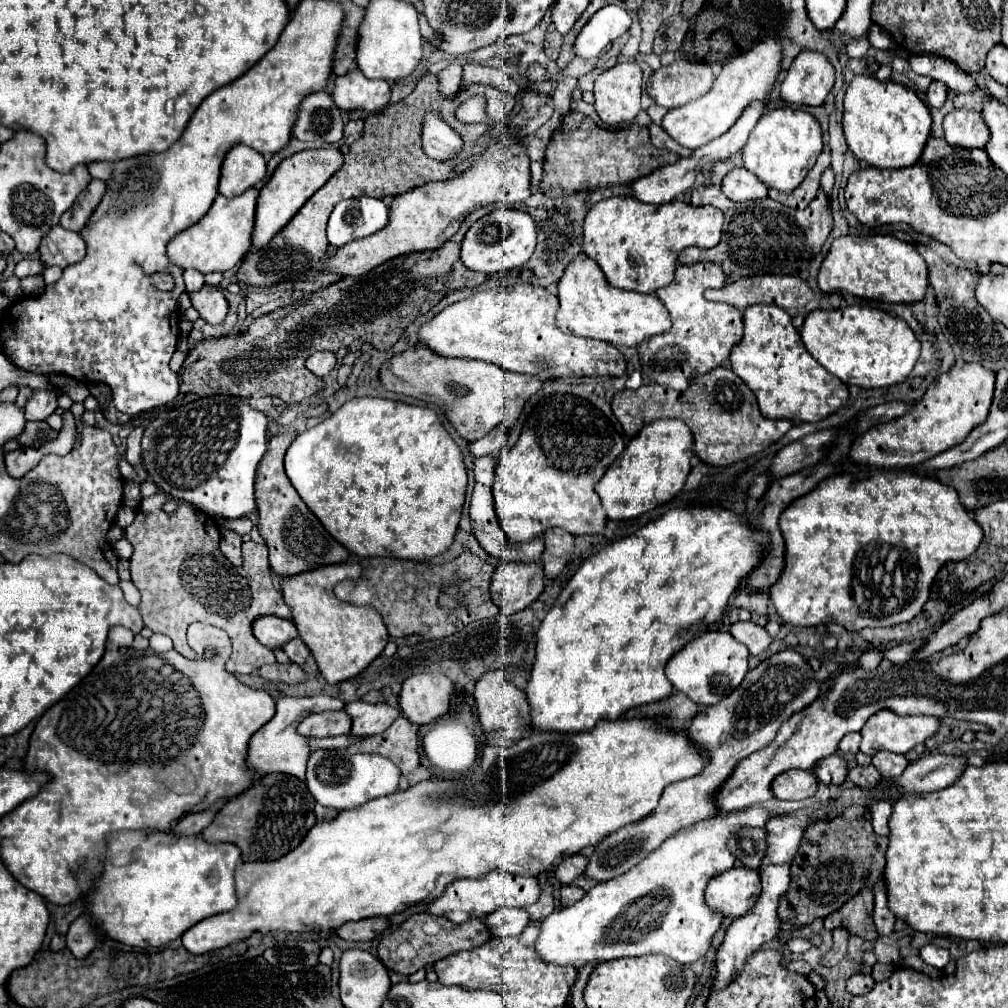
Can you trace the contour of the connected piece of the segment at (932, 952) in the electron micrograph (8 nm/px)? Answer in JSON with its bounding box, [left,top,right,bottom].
[920,945,950,971]

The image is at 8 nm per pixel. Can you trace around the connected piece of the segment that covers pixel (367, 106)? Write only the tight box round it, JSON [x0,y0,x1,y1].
[332,69,390,115]

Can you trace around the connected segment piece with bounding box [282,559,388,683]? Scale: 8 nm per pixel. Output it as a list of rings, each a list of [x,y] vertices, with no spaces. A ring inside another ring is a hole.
[[[354,559],[344,563],[324,565],[298,577],[282,579],[282,595],[286,605],[292,609],[292,621],[298,629],[300,639],[316,657],[318,669],[328,683],[340,683],[364,671],[368,661],[374,661],[388,643],[388,631],[380,613],[366,605],[352,605],[338,601],[334,595],[334,585],[344,579],[358,579],[360,565]]]

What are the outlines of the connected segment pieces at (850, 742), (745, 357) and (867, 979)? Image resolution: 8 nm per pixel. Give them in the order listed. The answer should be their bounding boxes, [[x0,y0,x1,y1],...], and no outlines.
[[840,731,860,755],[730,305,849,423],[846,973,874,995]]

